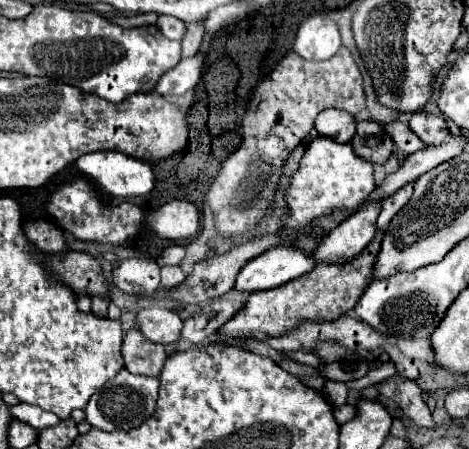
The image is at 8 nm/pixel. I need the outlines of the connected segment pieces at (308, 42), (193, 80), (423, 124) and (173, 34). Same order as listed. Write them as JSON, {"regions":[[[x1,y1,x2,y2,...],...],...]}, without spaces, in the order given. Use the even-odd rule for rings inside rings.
{"regions":[[[328,10,311,15,298,28,294,52,304,60,328,60,342,46,338,26,326,12]],[[204,52,194,54,192,58,180,60,172,70,164,72,164,76,156,84,156,92,166,96,166,94,184,94,190,88,196,88,202,76,202,62,204,62]],[[416,112,410,118,410,130,426,144,426,146,436,146,442,144,444,140,450,138,448,124,442,116,434,116,428,112]],[[158,16,158,28,170,40,182,40,186,36,186,24,174,16]]]}

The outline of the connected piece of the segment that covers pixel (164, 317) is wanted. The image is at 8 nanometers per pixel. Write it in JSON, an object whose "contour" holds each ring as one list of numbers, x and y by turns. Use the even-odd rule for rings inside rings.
{"contour":[[164,308,140,310,136,316,136,324,148,340,162,344,176,342,184,326,182,320,172,310,164,310]]}

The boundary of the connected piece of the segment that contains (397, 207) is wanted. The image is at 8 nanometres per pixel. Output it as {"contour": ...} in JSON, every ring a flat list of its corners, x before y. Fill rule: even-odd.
{"contour":[[406,184,406,186,400,188,394,196,388,196,388,198,382,202,382,210,380,210,376,228,378,228,378,230,384,230,384,228,390,224,390,220,402,210,402,206,410,200,410,196,412,196,412,184]]}

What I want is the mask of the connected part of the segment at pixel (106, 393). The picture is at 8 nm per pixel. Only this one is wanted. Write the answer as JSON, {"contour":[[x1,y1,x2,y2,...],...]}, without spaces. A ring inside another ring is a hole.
{"contour":[[122,368,112,380,108,380,88,402,88,424,100,430,130,430,150,418,156,410,158,400,158,378,152,376,134,376]]}

